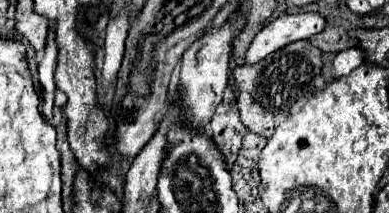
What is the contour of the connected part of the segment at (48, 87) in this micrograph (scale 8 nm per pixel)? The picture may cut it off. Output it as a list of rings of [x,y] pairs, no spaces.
[[[53,31],[49,35],[43,59],[39,63],[39,83],[43,89],[43,115],[47,119],[53,117],[53,101],[55,101],[55,65],[57,65],[57,45],[55,45],[55,37]]]

